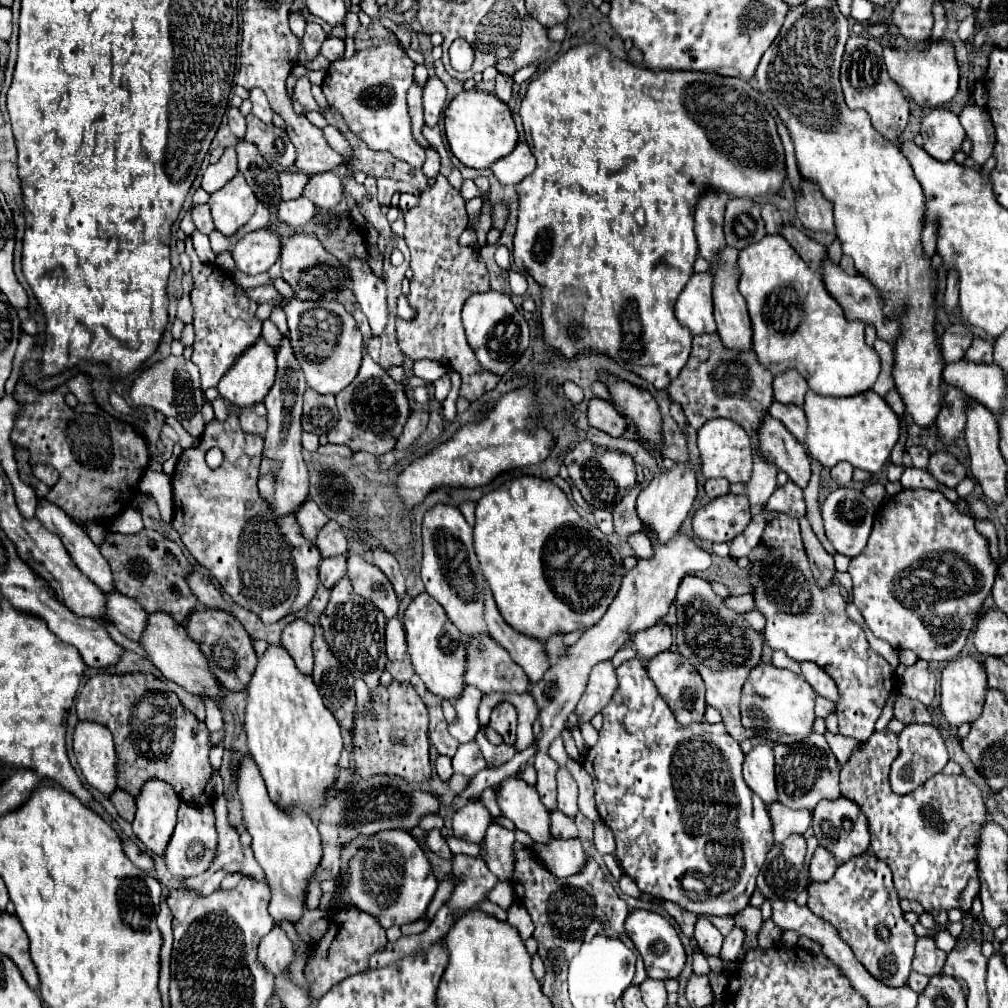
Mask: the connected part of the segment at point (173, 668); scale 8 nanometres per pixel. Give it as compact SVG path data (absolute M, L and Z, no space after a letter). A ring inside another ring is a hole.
M155 612L149 616L145 634L141 638L141 646L147 650L149 660L161 670L161 674L179 684L185 692L197 696L197 698L211 698L217 706L221 706L221 698L223 698L223 688L221 684L215 680L213 672L209 672L209 664L205 660L205 654L201 652L199 644L193 642L189 638L189 634L185 632L183 626L175 624L171 620L171 616L165 616L163 612Z

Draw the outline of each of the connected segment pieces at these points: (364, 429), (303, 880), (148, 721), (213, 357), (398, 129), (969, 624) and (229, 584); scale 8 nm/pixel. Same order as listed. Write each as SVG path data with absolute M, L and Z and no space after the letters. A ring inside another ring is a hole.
M369 354L363 356L363 364L355 380L335 396L337 398L337 410L339 410L339 422L329 432L331 444L345 444L353 452L363 450L371 454L385 454L395 448L395 442L409 418L409 400L405 396L403 384L397 384Z
M245 756L237 774L237 792L243 804L243 820L247 822L247 832L253 836L251 848L265 872L271 898L269 898L269 914L275 922L291 922L297 924L305 910L307 886L321 864L321 836L313 820L301 812L281 812L267 794L263 778L253 764L251 756Z
M101 672L83 686L77 698L77 716L79 720L101 722L111 730L117 750L117 784L121 790L129 792L131 796L137 796L147 780L157 778L167 782L183 802L195 806L215 802L215 794L211 786L211 764L209 764L211 732L207 730L205 722L199 722L189 710L181 706L179 698L171 690L167 690L163 680L155 678L153 674L141 674L141 672L125 674L125 676L113 676Z
M187 240L185 244L185 252L191 258L191 272L195 280L191 290L191 304L195 308L195 342L191 360L201 370L201 388L207 390L211 386L217 386L219 380L233 366L233 362L257 342L257 338L261 336L263 322L255 316L259 304L245 296L245 290L233 282L231 274L223 272L215 264L203 264L193 250L191 240Z
M387 42L355 50L347 60L331 62L321 88L327 102L343 114L349 130L365 140L369 148L387 150L395 158L421 168L425 162L425 150L411 136L411 120L405 102L407 90L413 84L413 68L415 62L403 48L395 42Z
M915 488L915 490L901 490L899 494L895 496L889 496L883 506L879 508L877 516L875 516L875 524L873 524L873 532L869 536L869 542L867 546L863 548L863 552L855 558L851 558L851 564L849 564L849 570L847 570L853 578L853 604L861 610L865 622L869 624L871 632L881 638L881 640L887 640L893 648L897 650L911 650L915 652L921 660L927 660L927 662L949 662L953 658L957 658L967 642L967 636L971 634L973 630L973 624L975 624L975 618L977 618L977 612L979 608L983 606L985 598L991 594L991 588L993 588L993 582L995 582L995 576L997 576L997 564L991 560L989 556L989 542L983 534L977 532L975 528L975 520L969 516L969 514L963 514L953 502L949 502L941 492L931 492L931 490L923 490L923 488Z
M231 414L225 422L211 420L205 426L205 432L201 436L201 446L183 450L179 456L179 462L171 480L171 488L173 488L173 522L171 524L179 532L181 542L191 552L191 556L217 578L223 590L239 606L255 612L265 624L273 624L281 620L283 616L305 608L309 600L315 596L315 590L319 586L317 572L319 572L321 554L313 542L303 538L295 516L285 516L277 522L273 514L269 512L269 508L265 506L265 500L259 496L257 476L259 476L261 450L263 450L263 438L245 434L235 414ZM213 446L217 446L225 456L223 464L215 470L211 470L205 464L205 452Z

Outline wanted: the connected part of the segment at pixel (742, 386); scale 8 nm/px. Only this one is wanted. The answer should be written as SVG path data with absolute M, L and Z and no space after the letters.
M713 332L693 338L689 360L677 380L667 386L667 394L671 402L683 406L685 418L693 428L701 428L707 420L723 416L737 422L751 438L755 438L761 420L765 420L769 404L773 402L771 382L773 374L757 360L755 352L729 352L729 348L721 346L717 332Z

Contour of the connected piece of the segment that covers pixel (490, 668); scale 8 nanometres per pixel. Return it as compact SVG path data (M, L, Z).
M483 636L467 644L465 682L477 686L483 694L491 692L523 694L529 686L525 672L489 636Z

